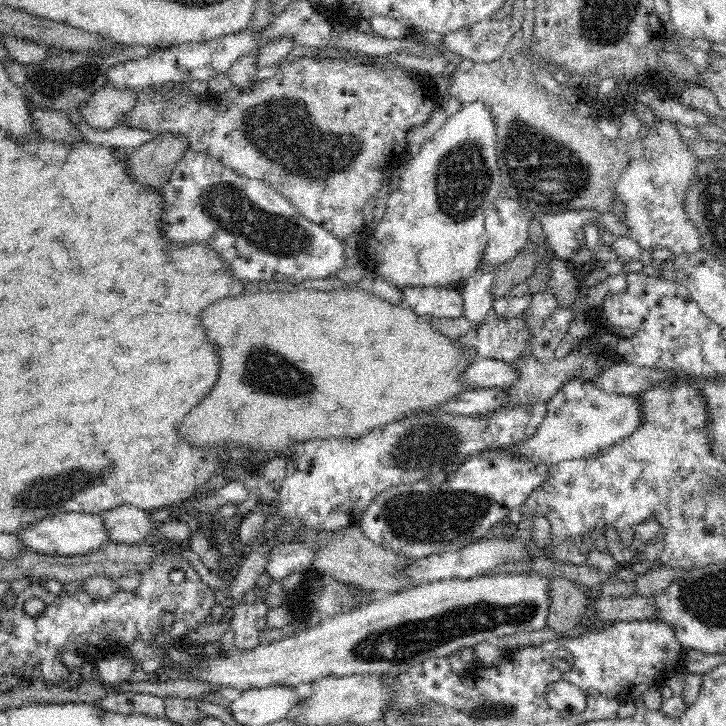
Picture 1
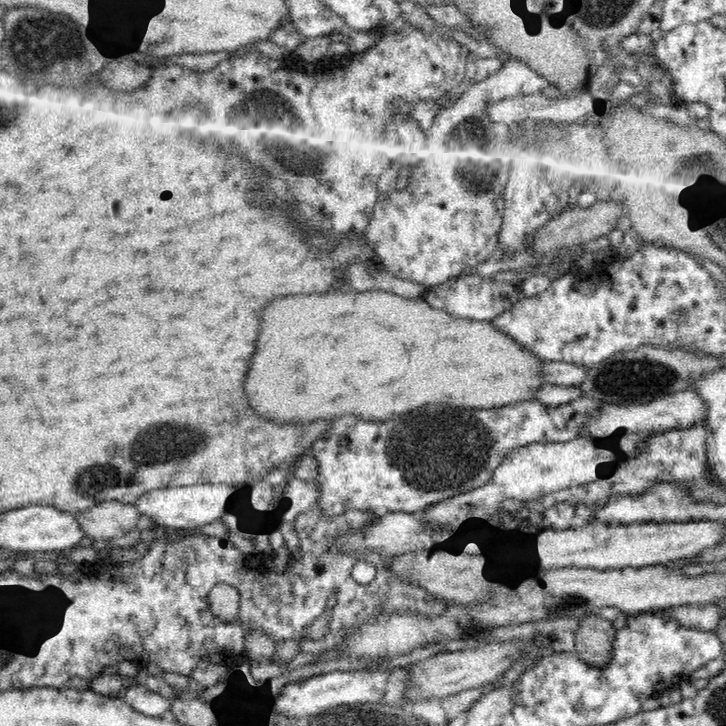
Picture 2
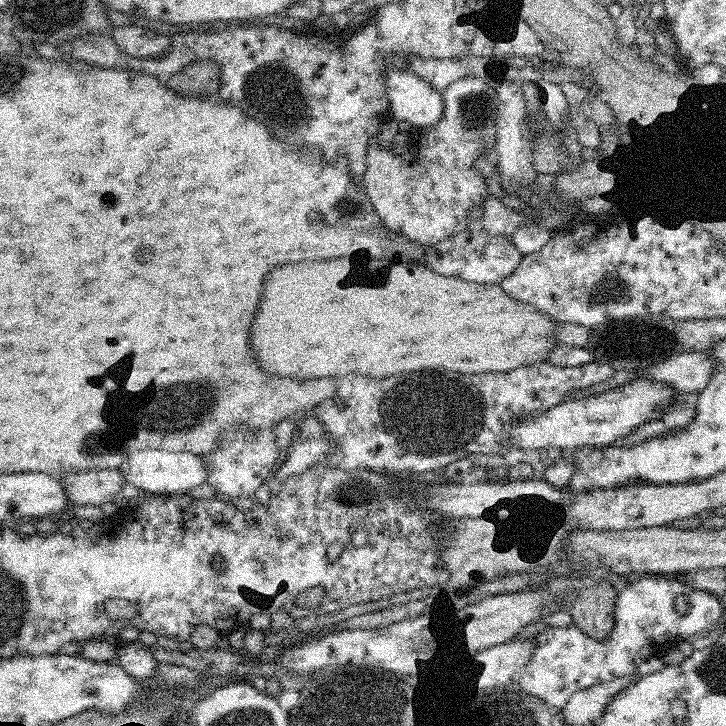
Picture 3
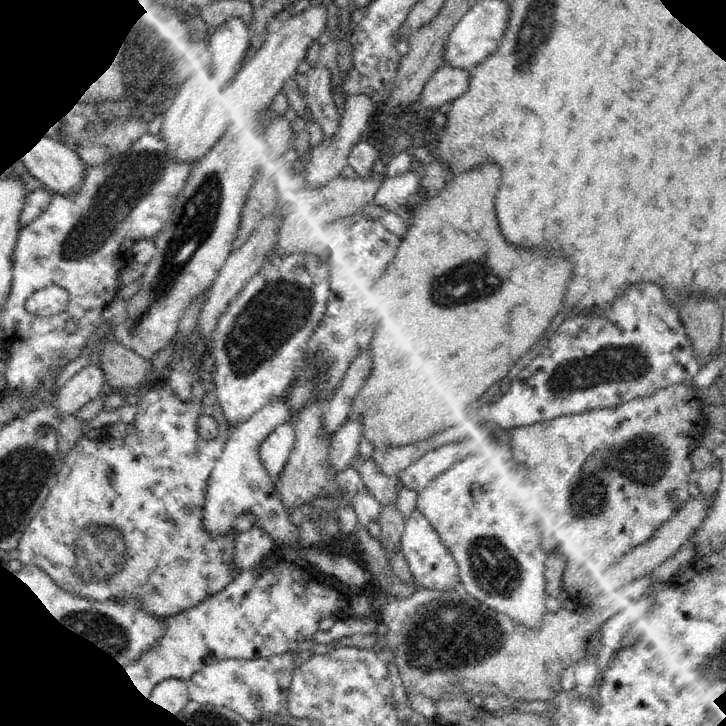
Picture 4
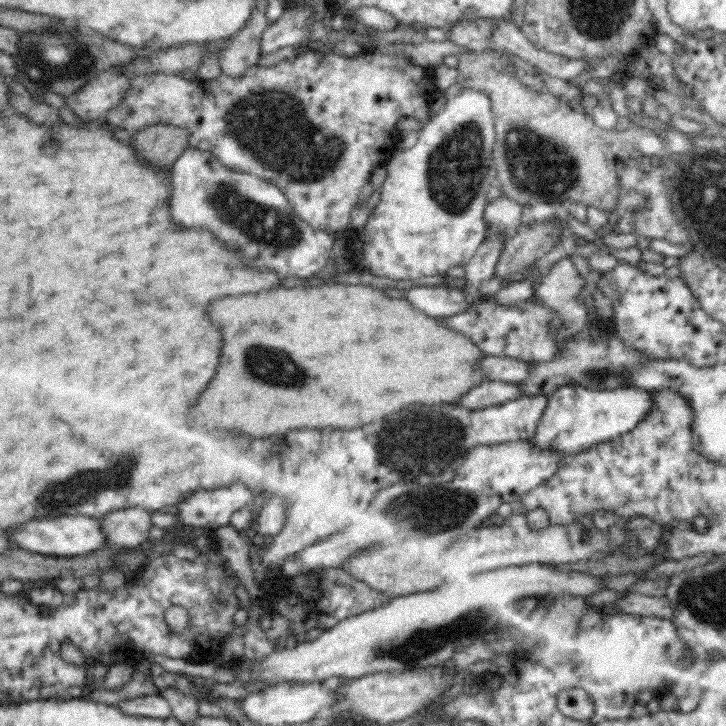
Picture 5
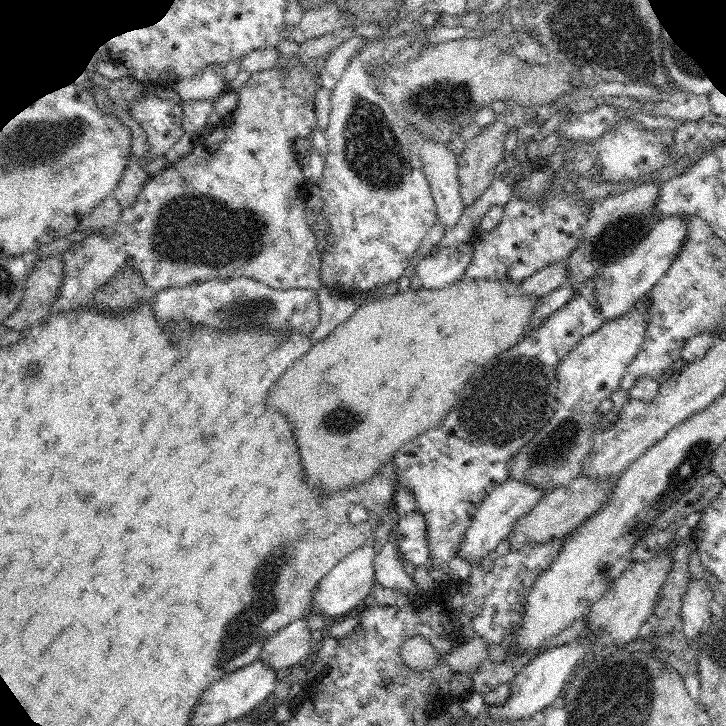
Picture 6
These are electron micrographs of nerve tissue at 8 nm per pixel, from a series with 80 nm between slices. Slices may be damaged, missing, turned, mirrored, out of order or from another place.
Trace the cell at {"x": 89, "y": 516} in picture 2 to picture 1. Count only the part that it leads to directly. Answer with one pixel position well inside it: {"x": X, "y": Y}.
{"x": 128, "y": 524}

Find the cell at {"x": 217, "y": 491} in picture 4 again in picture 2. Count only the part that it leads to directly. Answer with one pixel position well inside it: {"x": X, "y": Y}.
{"x": 681, "y": 410}

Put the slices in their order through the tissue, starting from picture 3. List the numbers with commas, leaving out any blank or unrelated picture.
3, 2, 6, 5, 1, 4

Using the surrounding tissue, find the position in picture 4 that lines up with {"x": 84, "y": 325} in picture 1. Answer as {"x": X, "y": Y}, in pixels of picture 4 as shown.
{"x": 629, "y": 180}

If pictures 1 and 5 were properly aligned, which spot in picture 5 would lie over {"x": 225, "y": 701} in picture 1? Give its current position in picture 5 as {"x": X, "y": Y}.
{"x": 233, "y": 705}

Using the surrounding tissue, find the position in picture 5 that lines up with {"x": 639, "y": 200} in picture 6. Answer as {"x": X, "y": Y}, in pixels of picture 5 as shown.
{"x": 647, "y": 358}

